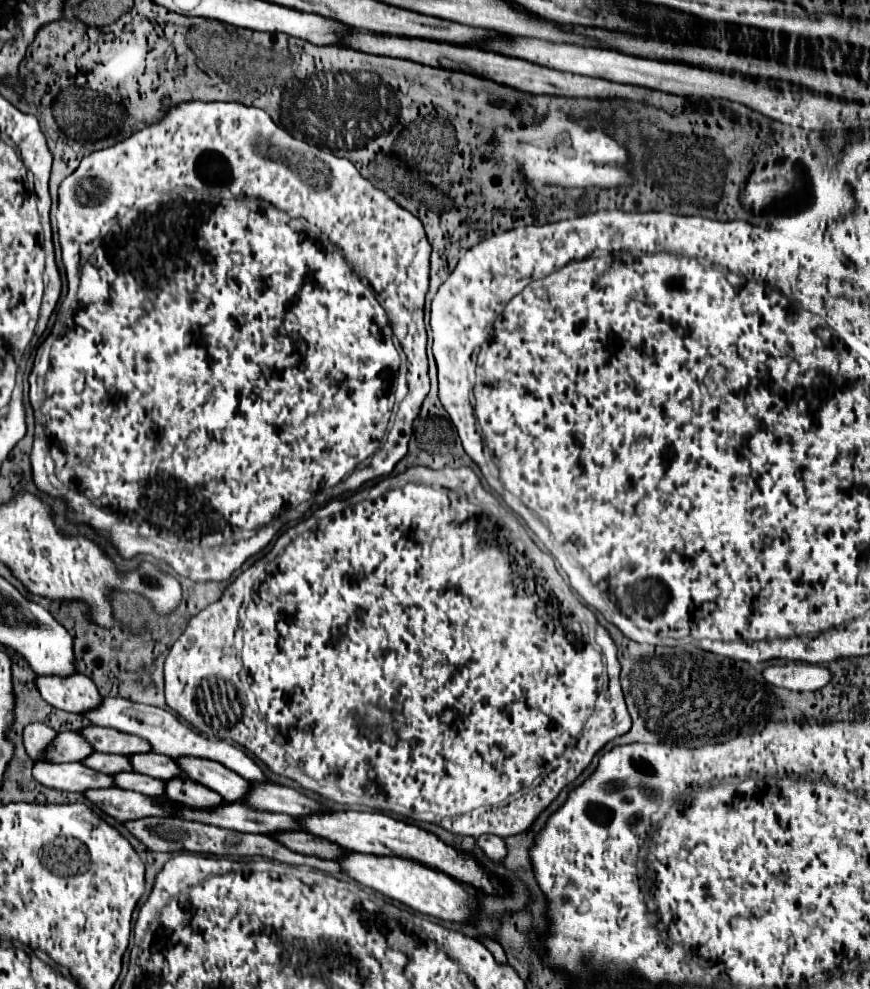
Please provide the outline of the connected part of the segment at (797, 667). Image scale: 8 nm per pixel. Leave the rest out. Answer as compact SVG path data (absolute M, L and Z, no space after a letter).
M783 662L773 664L763 670L765 680L787 688L787 690L819 690L825 684L831 682L831 670L819 664L807 664L807 662Z

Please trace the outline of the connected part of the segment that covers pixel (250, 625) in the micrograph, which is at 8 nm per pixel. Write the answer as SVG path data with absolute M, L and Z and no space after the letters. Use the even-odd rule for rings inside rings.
M413 466L407 468L403 474L391 476L391 478L383 478L383 482L379 482L370 488L363 488L361 494L355 494L351 498L345 500L331 500L325 508L317 510L311 514L311 518L303 520L301 524L297 524L295 528L289 528L273 546L271 552L267 552L263 558L259 558L257 562L253 562L245 572L241 572L225 590L223 596L209 604L207 608L203 608L199 614L195 614L185 632L179 636L179 640L173 644L169 656L164 663L164 682L165 682L165 698L167 698L167 706L177 712L181 718L185 718L191 726L195 726L201 734L205 736L217 736L219 740L231 740L237 742L239 746L245 746L249 752L253 752L261 762L267 764L269 770L273 770L279 776L291 778L297 784L301 784L301 788L305 790L313 790L333 802L339 804L365 804L373 810L389 810L395 814L401 814L405 818L411 820L419 820L419 822L433 822L441 828L445 828L447 832L459 834L459 836L473 836L479 838L481 834L495 834L501 838L513 836L523 832L525 828L531 826L531 822L537 818L537 814L541 810L545 810L555 798L557 794L571 784L593 760L593 756L615 736L625 734L631 728L631 718L623 700L623 692L621 692L621 684L619 684L619 660L617 660L617 652L613 652L613 656L607 656L607 666L603 664L603 654L597 650L597 640L595 634L591 632L591 628L595 628L595 618L591 618L591 610L585 608L579 598L575 596L575 592L571 592L569 584L565 584L565 580L561 578L561 574L555 568L555 560L551 558L551 554L543 552L527 534L527 530L517 522L517 518L499 504L499 500L487 492L485 488L481 488L481 481L475 471L469 466L452 468L446 466L440 470L433 470L427 466ZM237 626L241 628L241 640L243 646L241 650L237 650L235 646L235 630Z

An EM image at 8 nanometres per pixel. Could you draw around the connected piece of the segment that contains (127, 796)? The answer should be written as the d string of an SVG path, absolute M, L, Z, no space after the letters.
M113 788L113 790L87 790L85 798L97 804L107 816L125 822L145 816L169 816L171 808L161 808L149 800L149 796L143 796L139 792Z

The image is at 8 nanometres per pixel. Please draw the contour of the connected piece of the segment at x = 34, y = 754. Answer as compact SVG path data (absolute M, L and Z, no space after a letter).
M31 722L29 726L23 728L23 742L25 750L33 760L43 760L43 750L45 746L55 738L55 730L45 726L43 722Z

